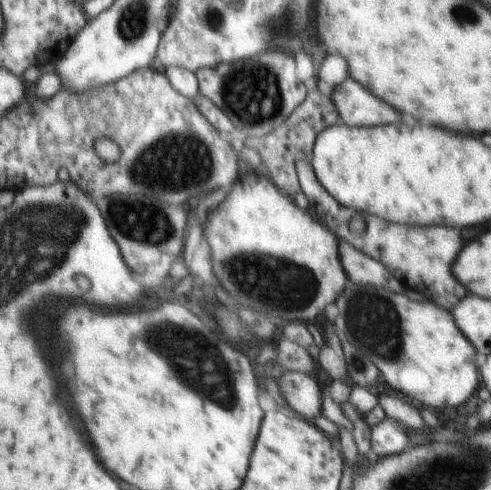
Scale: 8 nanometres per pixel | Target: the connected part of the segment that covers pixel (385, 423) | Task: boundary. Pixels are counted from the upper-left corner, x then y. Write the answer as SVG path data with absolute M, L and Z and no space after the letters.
M387 417L370 428L371 458L382 459L389 455L402 453L408 448L407 430Z

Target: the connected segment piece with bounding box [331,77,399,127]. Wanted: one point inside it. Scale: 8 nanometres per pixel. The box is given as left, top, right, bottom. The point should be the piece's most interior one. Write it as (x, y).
(356, 107)

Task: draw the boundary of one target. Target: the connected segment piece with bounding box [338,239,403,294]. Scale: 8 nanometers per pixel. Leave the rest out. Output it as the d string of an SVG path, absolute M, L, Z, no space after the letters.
M339 239L338 244L341 248L341 262L351 282L379 286L379 288L403 294L403 286L379 262L357 252L348 240Z

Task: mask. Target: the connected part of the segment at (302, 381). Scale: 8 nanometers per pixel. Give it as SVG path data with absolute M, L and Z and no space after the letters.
M285 369L276 380L287 404L305 418L321 414L321 388L313 376Z

